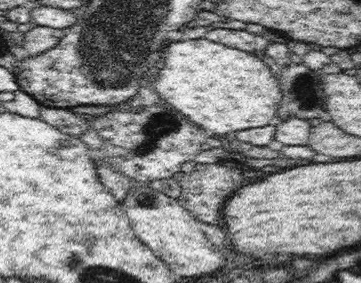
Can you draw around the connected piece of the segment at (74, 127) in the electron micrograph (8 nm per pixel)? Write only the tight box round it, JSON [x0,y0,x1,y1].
[39,104,90,138]

